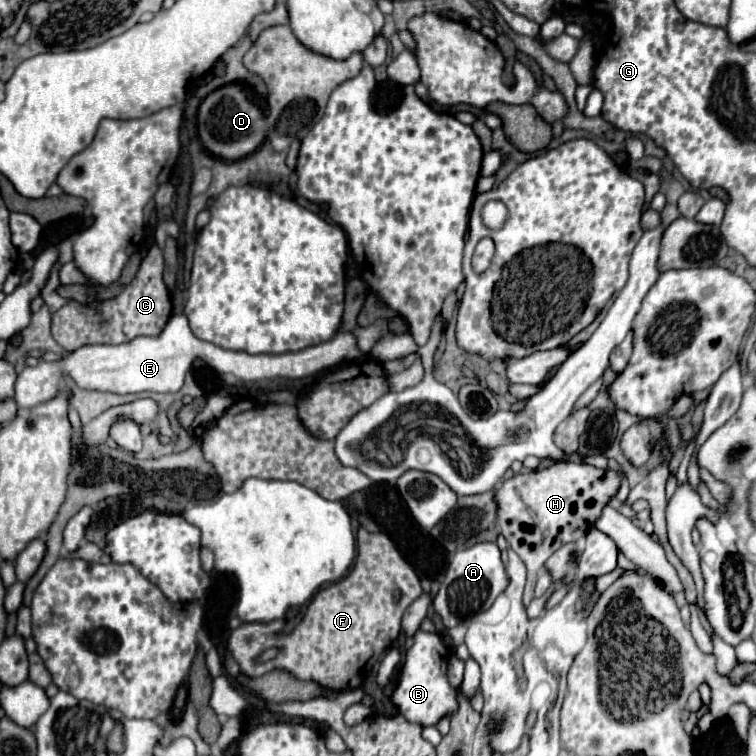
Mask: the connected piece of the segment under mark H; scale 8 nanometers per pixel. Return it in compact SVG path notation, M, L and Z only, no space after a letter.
M558 462L540 472L516 474L504 480L496 492L498 526L506 536L510 548L524 560L528 568L526 604L532 600L538 572L546 560L564 544L584 538L594 528L598 514L618 494L624 472L612 468L596 468L590 464L564 464Z

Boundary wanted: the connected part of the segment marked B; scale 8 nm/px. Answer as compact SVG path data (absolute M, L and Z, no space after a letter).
M418 630L414 634L414 644L412 648L406 652L406 660L400 672L400 682L392 694L392 702L398 706L400 714L408 720L408 722L418 722L420 726L436 726L444 716L452 716L458 710L458 690L454 690L446 678L446 668L448 668L448 658L450 658L450 650L446 648L446 644L442 642L442 638L436 632L424 632Z

